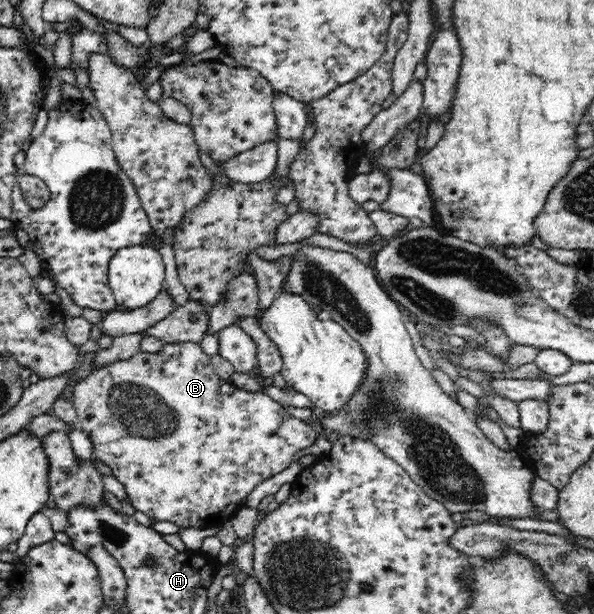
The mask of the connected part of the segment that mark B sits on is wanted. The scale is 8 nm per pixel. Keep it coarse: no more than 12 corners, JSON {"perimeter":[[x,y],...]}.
{"perimeter":[[198,343],[67,394],[127,501],[221,527],[315,443]]}

